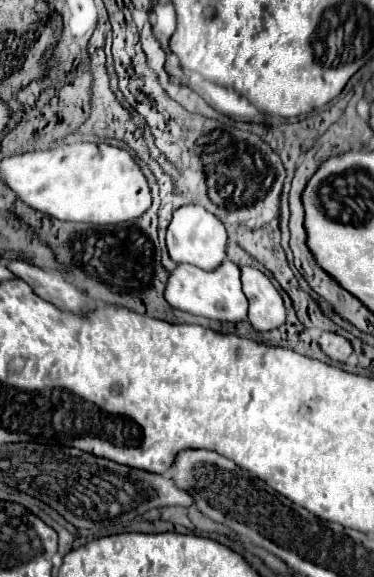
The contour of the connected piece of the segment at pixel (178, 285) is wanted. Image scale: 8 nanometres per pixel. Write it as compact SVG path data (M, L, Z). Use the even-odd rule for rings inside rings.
M224 260L212 271L200 270L190 264L180 264L168 278L166 284L166 300L184 312L221 320L236 322L247 318L248 301L242 291L240 268L232 260ZM224 310L224 314L222 314Z

